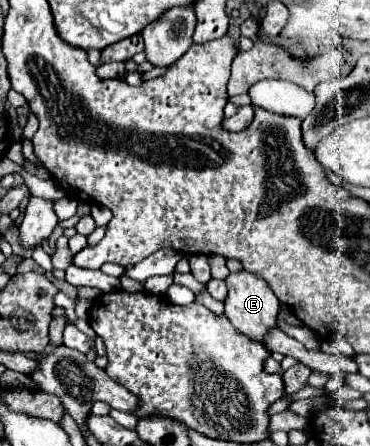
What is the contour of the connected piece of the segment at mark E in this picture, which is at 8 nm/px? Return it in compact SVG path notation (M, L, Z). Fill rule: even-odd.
M241 270L237 274L229 274L225 284L229 288L229 296L225 300L225 316L235 326L235 330L239 330L239 334L249 336L251 340L263 344L267 330L273 330L277 326L277 314L279 314L277 296L271 292L271 288L267 286L265 280L257 278L255 274L249 274L245 270Z

